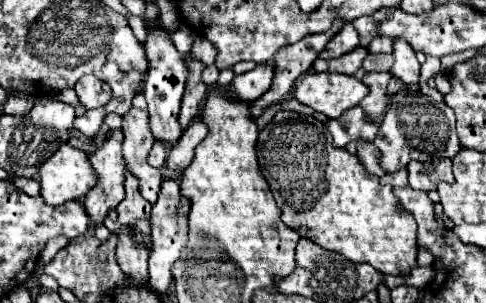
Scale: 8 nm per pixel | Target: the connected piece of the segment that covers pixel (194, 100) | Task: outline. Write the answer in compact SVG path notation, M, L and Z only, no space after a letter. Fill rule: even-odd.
M186 58L186 66L188 66L188 80L186 80L186 92L182 98L182 110L178 114L178 122L180 128L188 128L188 124L198 116L198 106L202 102L202 98L206 96L208 86L202 82L200 74L204 70L204 64L200 60L194 58Z

